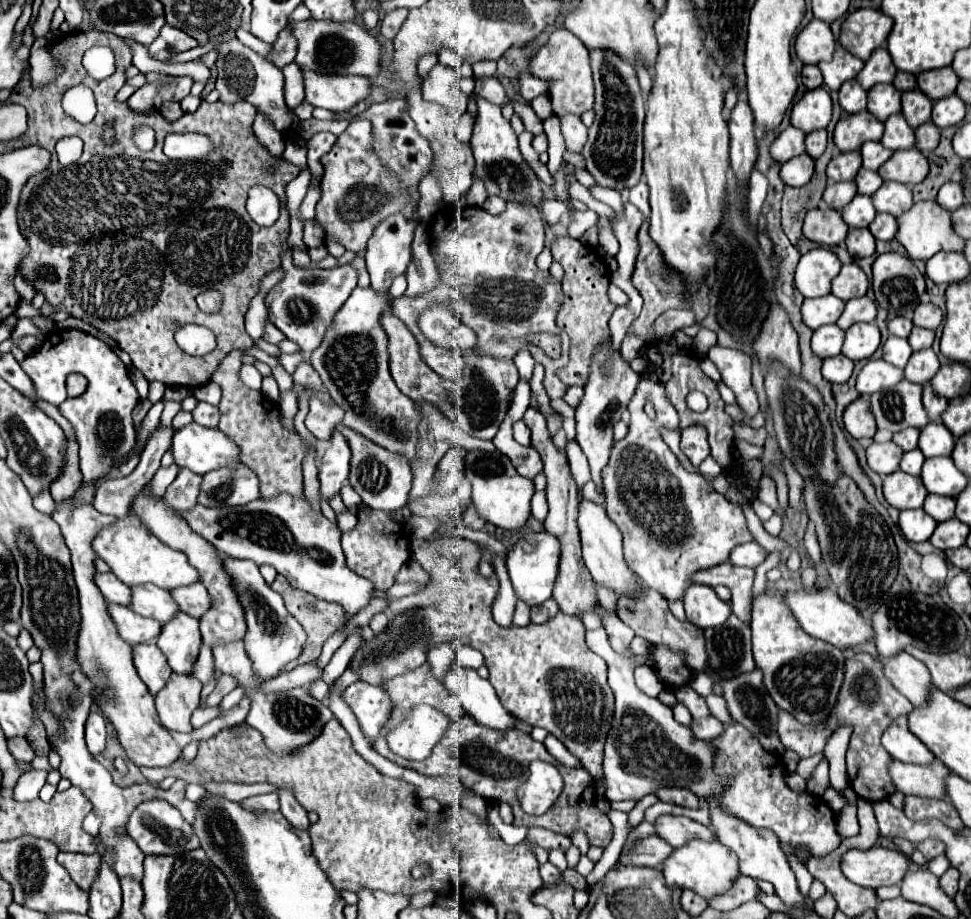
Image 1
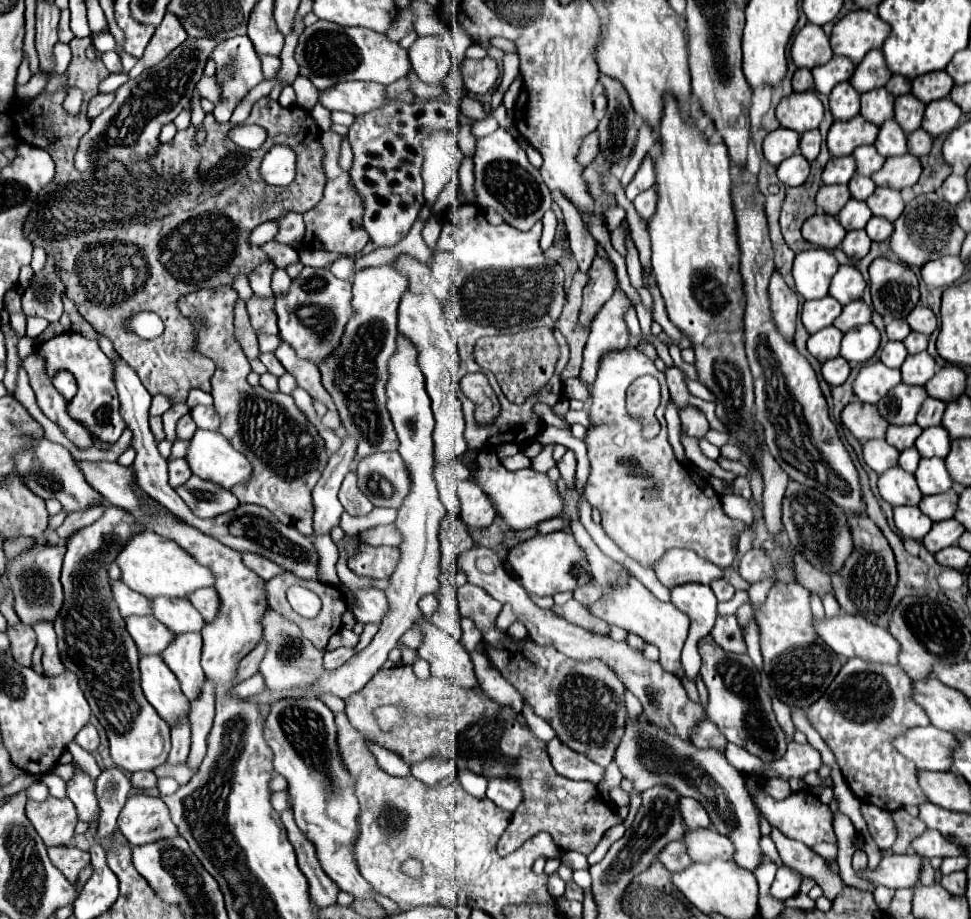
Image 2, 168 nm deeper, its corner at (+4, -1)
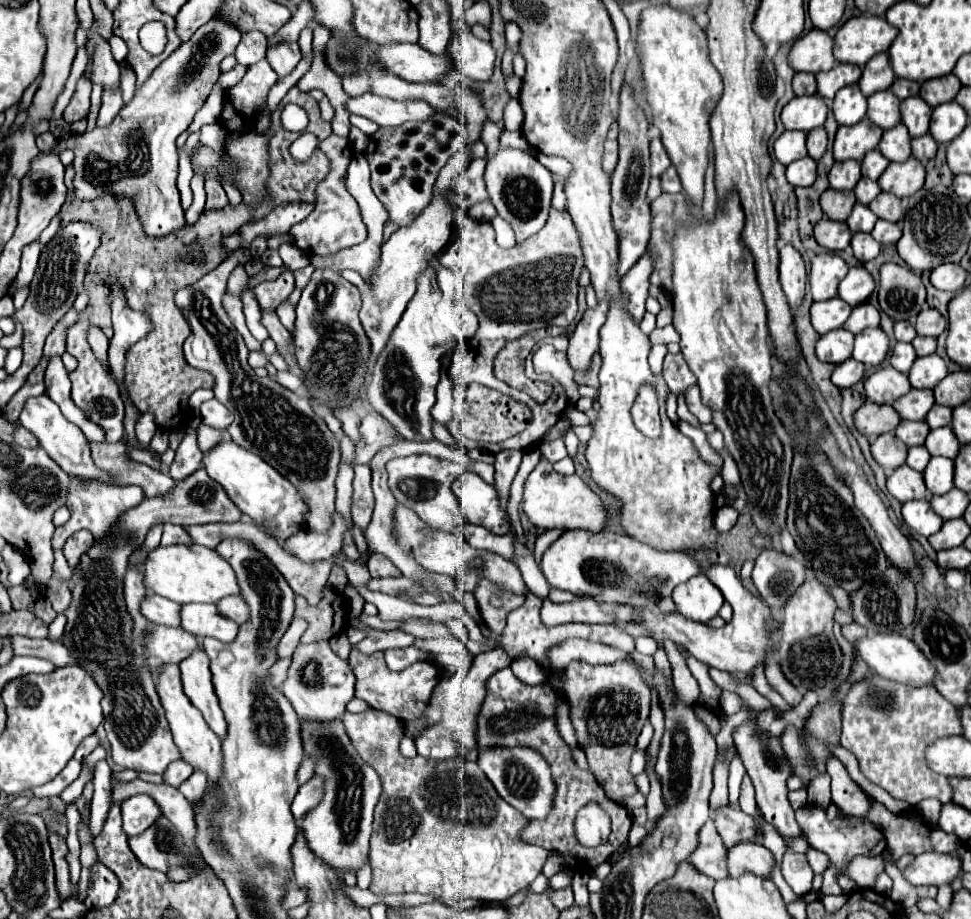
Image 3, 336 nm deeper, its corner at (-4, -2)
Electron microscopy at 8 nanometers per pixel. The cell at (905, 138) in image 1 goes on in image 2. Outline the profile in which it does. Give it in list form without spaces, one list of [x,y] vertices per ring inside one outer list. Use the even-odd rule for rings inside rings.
[[[889,119],[885,121],[885,125],[881,125],[875,147],[883,157],[907,153],[907,135],[903,133],[903,129],[897,125],[895,119]]]

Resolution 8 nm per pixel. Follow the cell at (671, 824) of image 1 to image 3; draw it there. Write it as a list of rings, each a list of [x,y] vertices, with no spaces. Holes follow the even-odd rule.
[[[739,842],[733,848],[729,848],[727,856],[729,864],[729,874],[733,878],[751,872],[761,878],[771,878],[771,872],[775,868],[775,856],[759,842]]]

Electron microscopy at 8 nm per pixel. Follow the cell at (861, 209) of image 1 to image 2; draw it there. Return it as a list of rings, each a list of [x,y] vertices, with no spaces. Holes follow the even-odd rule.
[[[849,199],[847,205],[837,213],[839,223],[851,231],[851,229],[863,229],[867,225],[867,221],[871,219],[871,211],[867,207],[865,201],[857,201],[857,199]]]

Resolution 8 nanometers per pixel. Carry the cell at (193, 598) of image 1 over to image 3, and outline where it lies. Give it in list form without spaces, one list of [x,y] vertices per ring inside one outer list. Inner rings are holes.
[[[241,596],[223,598],[221,602],[217,602],[217,608],[219,608],[219,612],[221,612],[223,616],[235,620],[237,624],[249,620],[249,606],[247,606],[247,602],[245,602]]]

